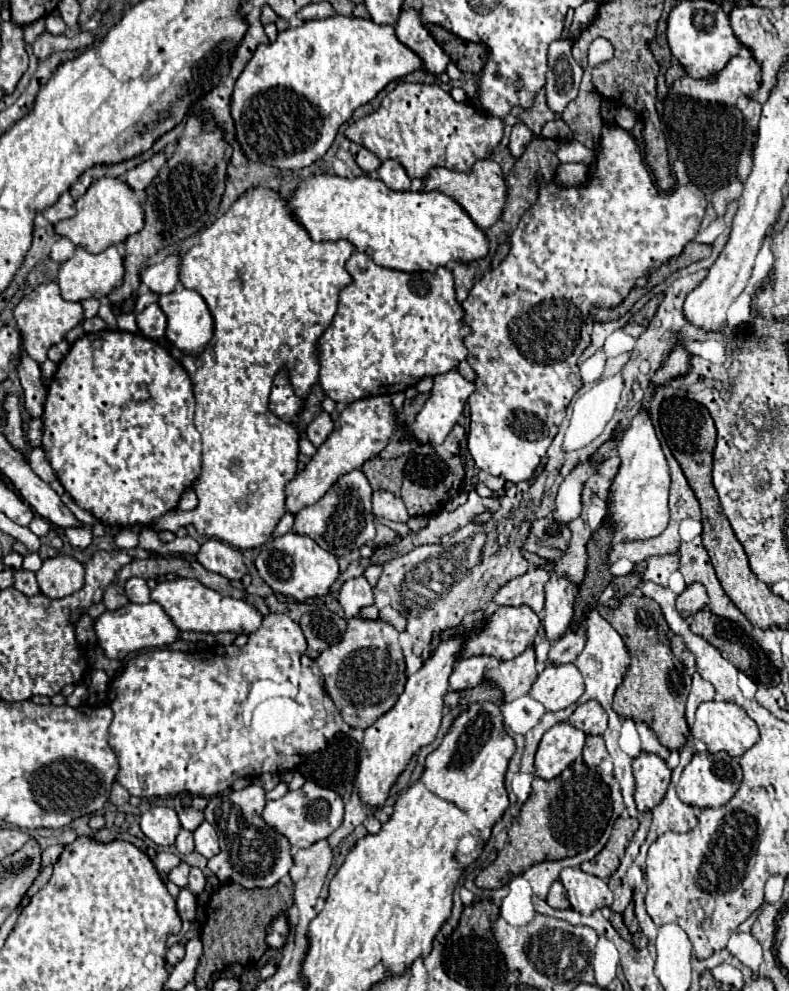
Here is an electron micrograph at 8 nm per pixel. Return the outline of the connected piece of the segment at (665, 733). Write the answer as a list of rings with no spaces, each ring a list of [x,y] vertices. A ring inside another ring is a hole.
[[[624,596],[612,608],[606,620],[622,634],[622,640],[632,656],[628,672],[614,694],[614,710],[622,718],[634,718],[648,724],[658,740],[668,750],[680,750],[690,734],[684,708],[690,692],[690,674],[686,666],[672,654],[670,628],[660,606],[648,596]]]

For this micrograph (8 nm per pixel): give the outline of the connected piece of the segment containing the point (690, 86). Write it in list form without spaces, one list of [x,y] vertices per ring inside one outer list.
[[[734,56],[728,64],[708,78],[692,78],[684,74],[672,84],[672,94],[684,94],[700,102],[736,104],[738,98],[758,90],[760,66],[752,56]]]

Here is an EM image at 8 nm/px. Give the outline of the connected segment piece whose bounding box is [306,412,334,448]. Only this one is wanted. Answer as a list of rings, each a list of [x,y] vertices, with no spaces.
[[[322,412],[318,418],[314,418],[314,420],[308,424],[308,428],[306,428],[306,438],[318,448],[318,446],[328,438],[328,434],[330,434],[332,428],[334,428],[334,424],[332,424],[330,416],[328,416],[326,412]]]

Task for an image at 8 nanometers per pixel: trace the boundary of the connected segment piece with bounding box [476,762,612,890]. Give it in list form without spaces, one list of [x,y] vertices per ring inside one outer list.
[[[574,762],[554,780],[534,778],[532,794],[514,818],[504,848],[498,852],[498,858],[476,876],[476,886],[494,890],[538,862],[576,856],[592,848],[604,834],[610,816],[610,788],[600,774],[590,770],[584,762]]]

